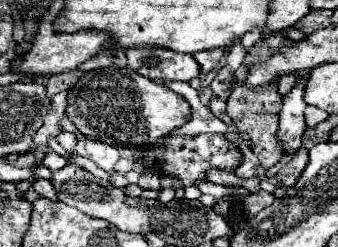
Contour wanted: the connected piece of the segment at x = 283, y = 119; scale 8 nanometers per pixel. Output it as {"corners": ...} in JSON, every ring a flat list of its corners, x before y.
{"corners":[[295,72,297,84,291,88,291,92,283,98,283,110,279,114,279,132,277,138,285,144,285,152,297,152,301,148,301,136,305,132,305,100,303,100,303,84,309,76,309,72]]}

